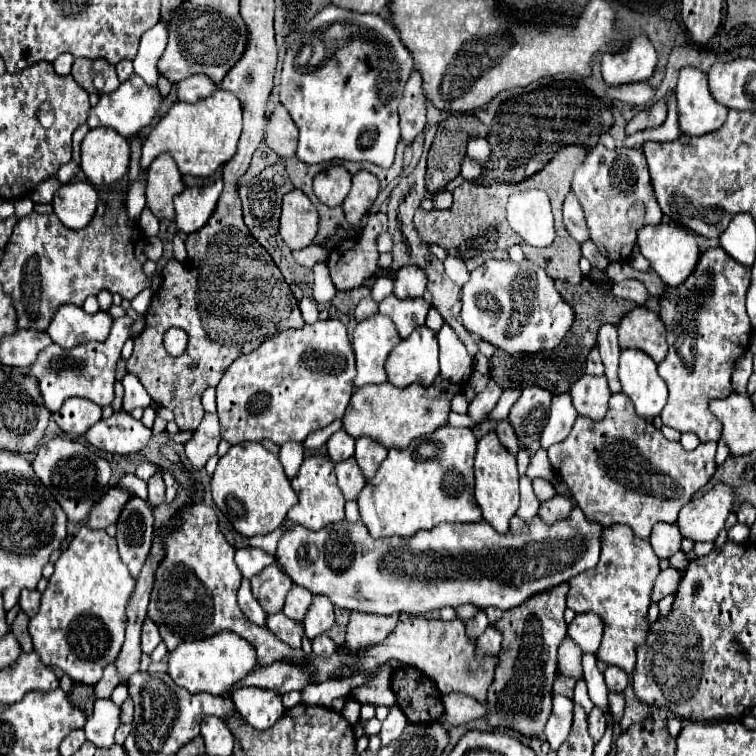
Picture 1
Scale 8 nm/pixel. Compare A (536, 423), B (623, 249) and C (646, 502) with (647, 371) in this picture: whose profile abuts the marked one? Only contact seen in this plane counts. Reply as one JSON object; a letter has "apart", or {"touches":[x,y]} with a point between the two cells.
{"A":"apart","B":"apart","C":{"touches":[633,407]}}

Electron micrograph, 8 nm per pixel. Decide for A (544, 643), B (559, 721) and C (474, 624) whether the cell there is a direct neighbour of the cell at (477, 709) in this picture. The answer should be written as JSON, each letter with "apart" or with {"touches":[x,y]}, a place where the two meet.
{"A":{"touches":[486,710]},"B":"apart","C":"apart"}

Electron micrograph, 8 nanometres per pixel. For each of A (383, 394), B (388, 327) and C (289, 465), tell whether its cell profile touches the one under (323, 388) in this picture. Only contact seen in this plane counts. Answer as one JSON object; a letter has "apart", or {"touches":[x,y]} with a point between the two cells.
{"A":{"touches":[348,403]},"B":{"touches":[355,363]},"C":{"touches":[292,441]}}

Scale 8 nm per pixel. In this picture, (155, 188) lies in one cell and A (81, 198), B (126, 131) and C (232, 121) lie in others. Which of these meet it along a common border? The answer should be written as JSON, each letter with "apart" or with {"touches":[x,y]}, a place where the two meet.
{"A":"apart","B":"apart","C":{"touches":[171,157]}}

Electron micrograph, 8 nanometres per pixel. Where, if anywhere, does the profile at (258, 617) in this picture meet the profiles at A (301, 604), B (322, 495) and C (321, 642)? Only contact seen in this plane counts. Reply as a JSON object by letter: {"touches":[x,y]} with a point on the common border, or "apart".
{"A":"apart","B":"apart","C":"apart"}

